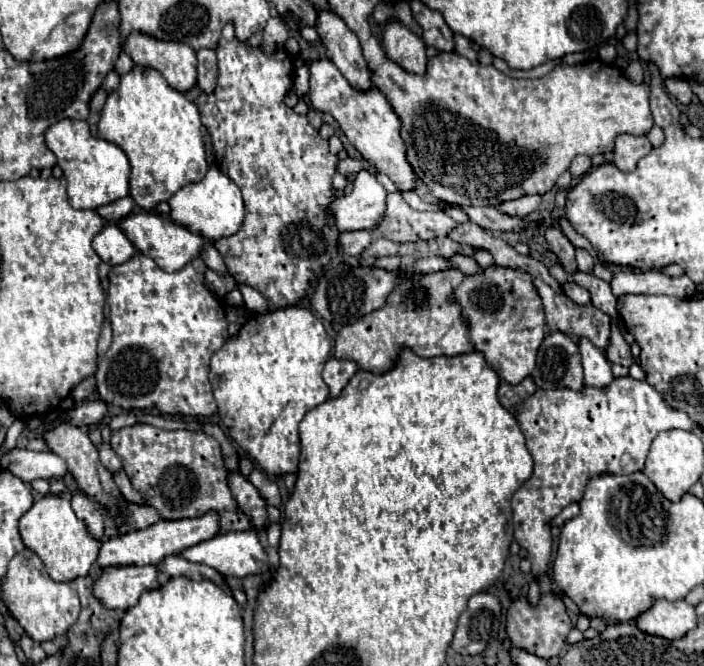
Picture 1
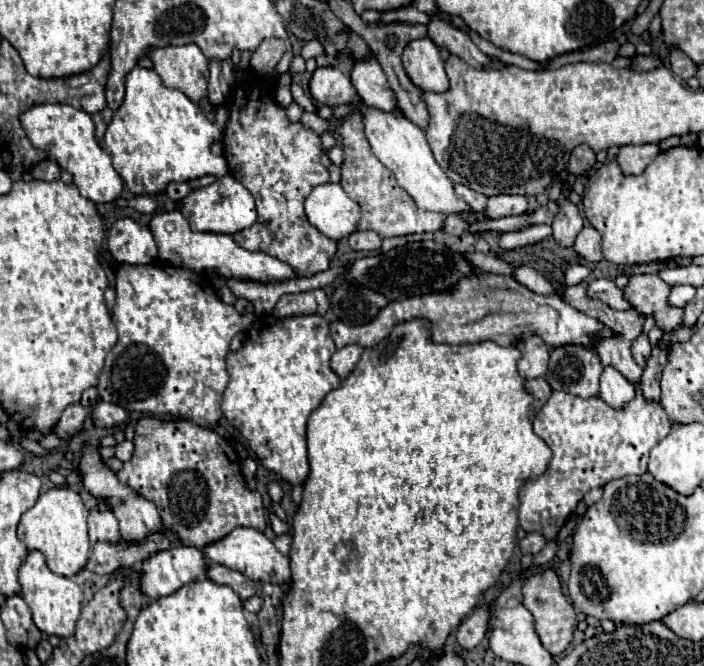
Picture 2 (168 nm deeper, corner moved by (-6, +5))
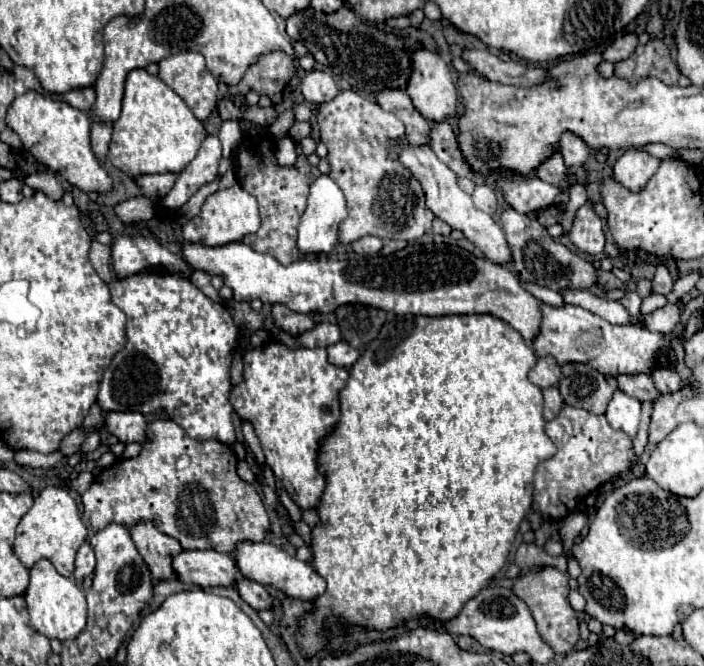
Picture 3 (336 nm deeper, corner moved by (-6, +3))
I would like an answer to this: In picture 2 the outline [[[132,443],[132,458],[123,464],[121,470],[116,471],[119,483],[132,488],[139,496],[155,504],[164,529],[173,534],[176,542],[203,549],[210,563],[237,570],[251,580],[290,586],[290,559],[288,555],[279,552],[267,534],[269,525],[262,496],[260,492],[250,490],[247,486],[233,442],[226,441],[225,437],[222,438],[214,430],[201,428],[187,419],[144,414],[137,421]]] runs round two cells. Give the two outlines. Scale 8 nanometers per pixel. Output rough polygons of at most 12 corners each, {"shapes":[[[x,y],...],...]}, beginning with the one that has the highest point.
{"shapes":[[[144,414],[119,483],[176,542],[269,530],[233,442]],[[234,528],[202,549],[251,580],[291,584],[290,559],[267,532]]]}

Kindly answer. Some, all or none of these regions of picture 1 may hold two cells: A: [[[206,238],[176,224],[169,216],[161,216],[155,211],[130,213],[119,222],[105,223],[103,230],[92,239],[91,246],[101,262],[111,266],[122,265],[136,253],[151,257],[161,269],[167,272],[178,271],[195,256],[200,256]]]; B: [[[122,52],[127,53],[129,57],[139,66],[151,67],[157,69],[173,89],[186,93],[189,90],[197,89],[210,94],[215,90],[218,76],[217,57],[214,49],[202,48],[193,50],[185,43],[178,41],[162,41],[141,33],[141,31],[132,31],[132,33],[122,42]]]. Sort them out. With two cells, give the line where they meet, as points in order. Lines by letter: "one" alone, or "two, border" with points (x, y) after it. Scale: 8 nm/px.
A: two, border (117, 223), (126, 238), (137, 252)
B: two, border (196, 50), (196, 68), (196, 86)

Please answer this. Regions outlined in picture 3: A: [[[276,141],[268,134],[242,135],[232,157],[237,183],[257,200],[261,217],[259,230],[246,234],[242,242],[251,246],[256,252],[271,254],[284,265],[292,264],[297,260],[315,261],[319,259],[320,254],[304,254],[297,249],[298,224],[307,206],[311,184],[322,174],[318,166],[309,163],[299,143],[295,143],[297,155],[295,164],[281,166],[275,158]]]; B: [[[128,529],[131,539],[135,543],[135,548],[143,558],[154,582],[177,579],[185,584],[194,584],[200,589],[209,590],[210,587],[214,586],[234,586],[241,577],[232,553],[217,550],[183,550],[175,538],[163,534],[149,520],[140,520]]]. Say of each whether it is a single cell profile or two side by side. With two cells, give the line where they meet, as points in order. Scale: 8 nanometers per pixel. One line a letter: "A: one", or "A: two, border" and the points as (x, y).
A: one
B: two, border (182, 549), (171, 560), (174, 578)

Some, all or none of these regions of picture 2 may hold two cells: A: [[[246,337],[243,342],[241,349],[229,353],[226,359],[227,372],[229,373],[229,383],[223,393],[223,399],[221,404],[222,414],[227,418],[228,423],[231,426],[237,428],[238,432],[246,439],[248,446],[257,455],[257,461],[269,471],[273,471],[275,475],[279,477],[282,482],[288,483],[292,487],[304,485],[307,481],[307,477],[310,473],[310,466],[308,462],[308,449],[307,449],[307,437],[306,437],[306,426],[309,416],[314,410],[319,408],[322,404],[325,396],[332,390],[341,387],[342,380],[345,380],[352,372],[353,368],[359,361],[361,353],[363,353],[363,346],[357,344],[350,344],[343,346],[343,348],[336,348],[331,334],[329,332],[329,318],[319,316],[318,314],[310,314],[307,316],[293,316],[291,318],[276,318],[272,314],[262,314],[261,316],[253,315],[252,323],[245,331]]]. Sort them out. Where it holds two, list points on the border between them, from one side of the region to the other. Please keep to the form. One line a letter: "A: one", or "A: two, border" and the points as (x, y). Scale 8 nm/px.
A: two, border (337, 348), (330, 356), (329, 365), (341, 381)

